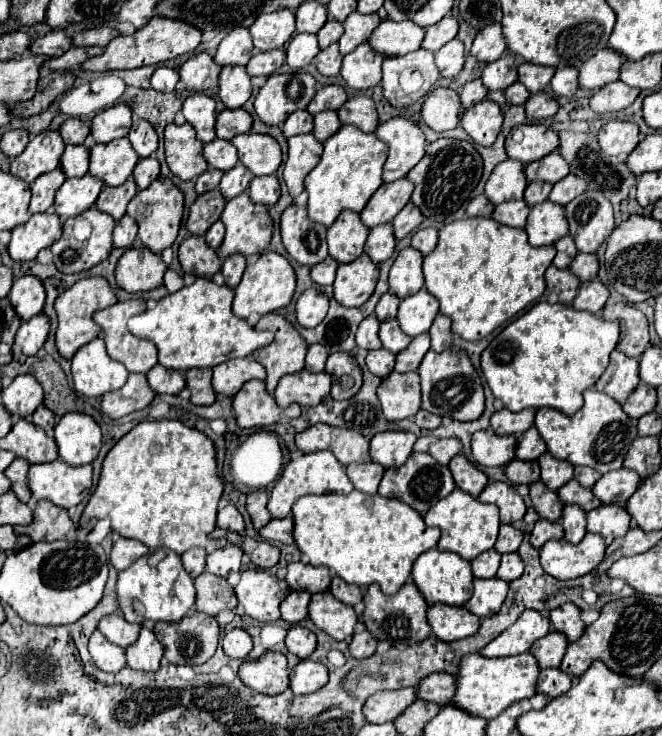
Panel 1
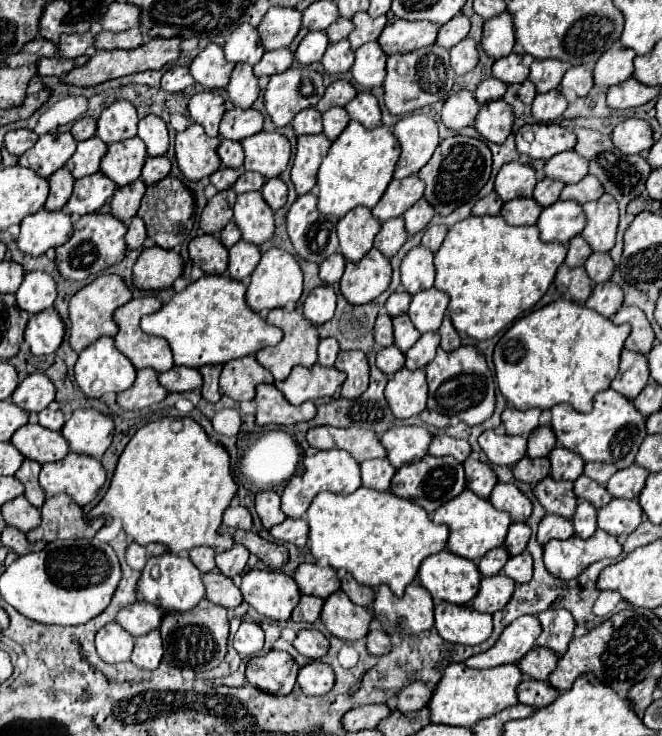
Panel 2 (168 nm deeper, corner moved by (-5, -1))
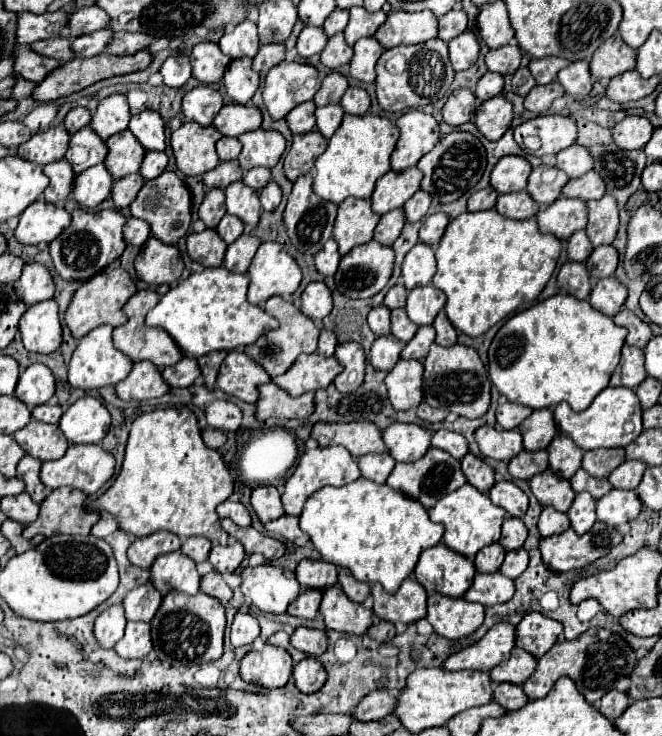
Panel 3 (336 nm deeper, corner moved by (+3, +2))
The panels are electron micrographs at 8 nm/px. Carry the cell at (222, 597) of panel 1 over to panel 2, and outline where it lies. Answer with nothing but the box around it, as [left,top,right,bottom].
[203,569,241,607]

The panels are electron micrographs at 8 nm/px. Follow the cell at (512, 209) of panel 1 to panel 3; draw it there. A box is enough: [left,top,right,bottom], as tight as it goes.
[495,190,539,220]

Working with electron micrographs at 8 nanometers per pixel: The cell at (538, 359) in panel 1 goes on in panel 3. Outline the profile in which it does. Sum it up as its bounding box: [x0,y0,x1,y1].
[489,294,625,412]

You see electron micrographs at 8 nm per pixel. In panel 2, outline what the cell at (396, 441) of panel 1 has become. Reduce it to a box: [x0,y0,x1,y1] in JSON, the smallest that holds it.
[381,427,431,469]

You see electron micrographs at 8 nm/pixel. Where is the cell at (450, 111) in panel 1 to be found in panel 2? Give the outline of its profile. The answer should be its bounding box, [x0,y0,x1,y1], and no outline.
[441,91,479,131]

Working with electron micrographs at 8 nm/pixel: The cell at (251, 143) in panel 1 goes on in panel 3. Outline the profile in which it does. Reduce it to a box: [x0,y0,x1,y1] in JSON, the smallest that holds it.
[239,130,285,170]

